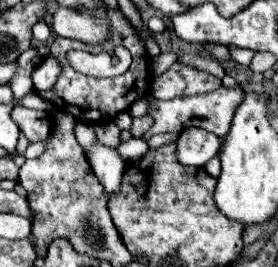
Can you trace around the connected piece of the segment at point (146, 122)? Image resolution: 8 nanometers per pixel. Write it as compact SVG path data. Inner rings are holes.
M148 115L138 117L138 119L132 121L132 129L130 129L130 131L132 131L134 137L142 137L142 135L152 127L152 123L154 123L154 121L152 121L152 117L148 117Z

